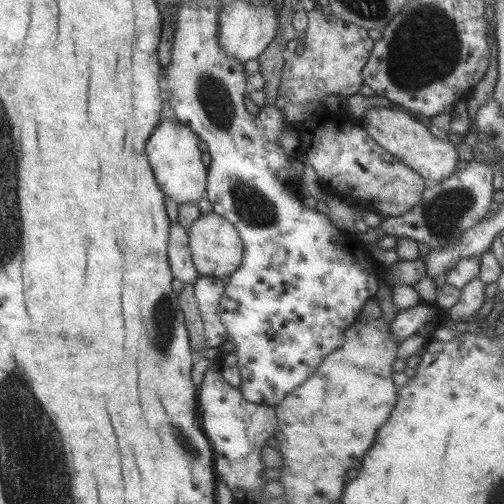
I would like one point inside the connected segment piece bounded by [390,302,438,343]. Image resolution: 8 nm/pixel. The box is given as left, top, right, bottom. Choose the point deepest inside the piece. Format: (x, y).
(407, 322)

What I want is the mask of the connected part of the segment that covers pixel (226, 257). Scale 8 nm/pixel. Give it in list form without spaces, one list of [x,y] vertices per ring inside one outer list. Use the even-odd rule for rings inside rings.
[[[214,211],[202,213],[188,231],[193,261],[198,272],[204,276],[222,277],[240,268],[244,256],[244,243],[240,240],[236,227]]]

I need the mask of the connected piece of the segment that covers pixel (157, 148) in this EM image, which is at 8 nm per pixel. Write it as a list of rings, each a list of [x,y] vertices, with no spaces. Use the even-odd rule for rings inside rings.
[[[164,118],[161,123],[154,129],[152,136],[146,143],[146,152],[149,158],[150,166],[152,167],[154,176],[158,181],[159,188],[166,197],[172,198],[179,205],[186,202],[198,202],[206,196],[207,191],[207,167],[202,161],[202,150],[198,147],[200,142],[199,136],[192,132],[189,126],[186,126],[179,121],[170,121]]]

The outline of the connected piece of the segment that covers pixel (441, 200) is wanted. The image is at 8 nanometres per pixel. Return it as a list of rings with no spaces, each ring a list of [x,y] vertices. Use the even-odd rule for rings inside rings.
[[[473,158],[466,168],[456,171],[453,178],[427,184],[418,206],[402,216],[388,216],[381,222],[380,228],[385,232],[384,236],[410,238],[416,243],[428,245],[431,250],[454,246],[464,236],[464,232],[476,226],[489,213],[495,191],[492,187],[493,166],[488,161]]]

